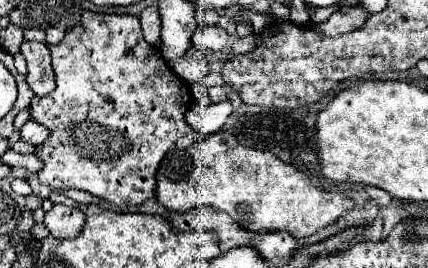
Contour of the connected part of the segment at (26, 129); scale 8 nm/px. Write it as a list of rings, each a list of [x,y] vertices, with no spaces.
[[[28,121],[28,123],[20,129],[20,139],[30,141],[30,143],[34,143],[34,145],[42,145],[48,137],[50,137],[50,131],[48,131],[44,125],[36,123],[36,121]]]

